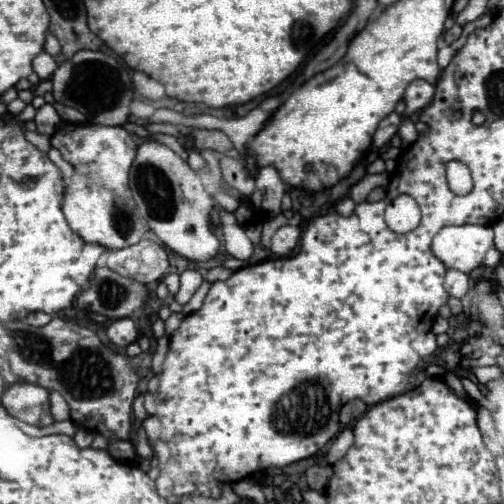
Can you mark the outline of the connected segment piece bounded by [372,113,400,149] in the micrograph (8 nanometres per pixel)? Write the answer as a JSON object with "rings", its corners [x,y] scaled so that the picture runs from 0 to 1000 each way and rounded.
{"rings":[[[774,224],[770,232],[762,232],[762,236],[754,240],[746,264],[742,264],[742,276],[738,276],[742,288],[746,288],[750,296],[766,292],[770,280],[774,280],[774,272],[786,264],[790,248],[794,248],[794,228],[790,228],[790,224]]]}

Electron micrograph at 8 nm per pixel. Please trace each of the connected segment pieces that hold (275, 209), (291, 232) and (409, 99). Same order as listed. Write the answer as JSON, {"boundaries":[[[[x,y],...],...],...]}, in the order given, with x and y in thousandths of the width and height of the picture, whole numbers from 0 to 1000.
{"boundaries":[[[[540,327],[528,331],[512,331],[508,339],[508,371],[520,379],[524,399],[520,399],[520,415],[536,427],[552,427],[556,423],[556,399],[560,387],[567,383],[567,367],[560,363],[552,339]]],[[[587,446],[556,450],[556,454],[544,462],[544,470],[540,470],[536,498],[540,498],[544,506],[552,506],[552,510],[575,506],[575,502],[587,494],[587,486],[591,486],[595,466],[599,466],[599,458],[595,458],[595,450],[587,450]]],[[[821,157],[802,185],[802,204],[806,204],[806,228],[821,228],[837,220],[861,192],[861,169],[853,169],[841,157]]]]}

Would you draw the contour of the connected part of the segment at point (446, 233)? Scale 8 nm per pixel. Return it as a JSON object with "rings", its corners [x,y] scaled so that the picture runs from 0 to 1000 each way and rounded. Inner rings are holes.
{"rings":[[[889,446],[857,478],[861,506],[889,530],[933,542],[956,526],[980,462],[956,446]]]}

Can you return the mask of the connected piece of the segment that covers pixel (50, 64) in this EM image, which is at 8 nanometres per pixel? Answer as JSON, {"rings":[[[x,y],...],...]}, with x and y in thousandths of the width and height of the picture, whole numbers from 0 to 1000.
{"rings":[[[79,105],[71,109],[71,117],[63,121],[67,129],[67,145],[79,153],[79,157],[99,157],[103,153],[103,141],[115,133],[107,113],[95,109],[95,105]]]}

